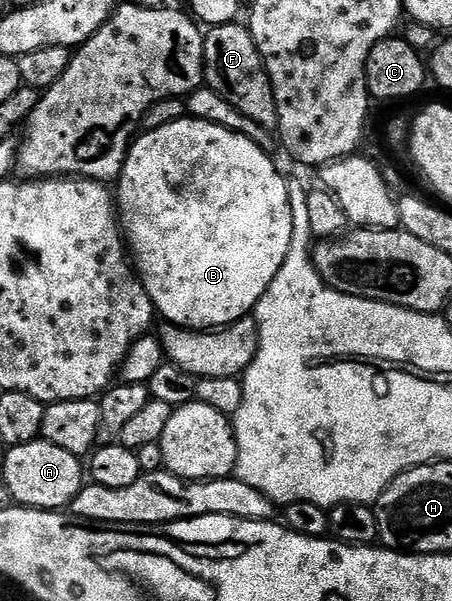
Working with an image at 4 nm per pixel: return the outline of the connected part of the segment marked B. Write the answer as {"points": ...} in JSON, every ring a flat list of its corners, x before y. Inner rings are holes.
{"points":[[189,115,168,123,164,127,147,129,131,144,126,153,122,175,116,182,116,188,118,188,118,193,116,189,116,209,120,214,120,225,124,230,124,237,128,242,136,272,142,279,142,286,148,291,157,316,163,322,181,325,184,329,203,331,224,329,228,325,236,324,241,317,251,316,260,303,264,291,268,291,268,283,276,279,288,255,288,247,292,243,296,208,290,202,290,185,282,178,281,171,274,166,270,156,271,154,259,147,251,137,245,137,243,133,237,133,228,127,220,127,216,123,199,121,198,118]]}

